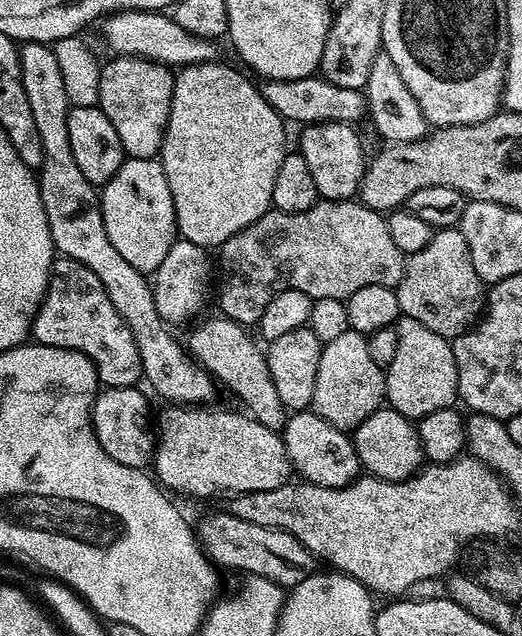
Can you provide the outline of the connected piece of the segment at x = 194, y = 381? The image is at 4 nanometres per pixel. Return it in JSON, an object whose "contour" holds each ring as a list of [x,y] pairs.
{"contour":[[[24,42],[19,45],[19,50],[22,86],[26,90],[26,102],[30,102],[30,111],[34,113],[34,126],[38,126],[38,135],[42,137],[42,166],[38,170],[38,179],[42,194],[42,206],[46,210],[55,251],[61,257],[82,262],[82,266],[86,266],[90,270],[94,270],[94,274],[98,274],[104,287],[107,303],[114,310],[118,310],[118,314],[126,322],[126,326],[130,326],[130,334],[134,334],[134,346],[138,346],[138,354],[144,371],[143,379],[149,380],[153,390],[162,399],[168,400],[164,402],[172,406],[178,404],[192,406],[197,402],[215,401],[212,399],[215,398],[216,392],[218,393],[216,381],[212,379],[212,375],[208,371],[192,359],[187,347],[181,341],[179,344],[168,333],[170,331],[169,325],[160,319],[156,309],[154,288],[149,277],[134,266],[130,266],[130,262],[126,262],[126,258],[122,258],[122,254],[118,254],[118,250],[114,250],[110,238],[106,238],[106,226],[102,222],[102,214],[100,213],[97,185],[91,184],[86,178],[86,174],[82,174],[82,170],[78,170],[78,161],[70,150],[70,126],[68,125],[70,105],[66,98],[66,85],[62,79],[62,69],[58,66],[55,47]]]}

